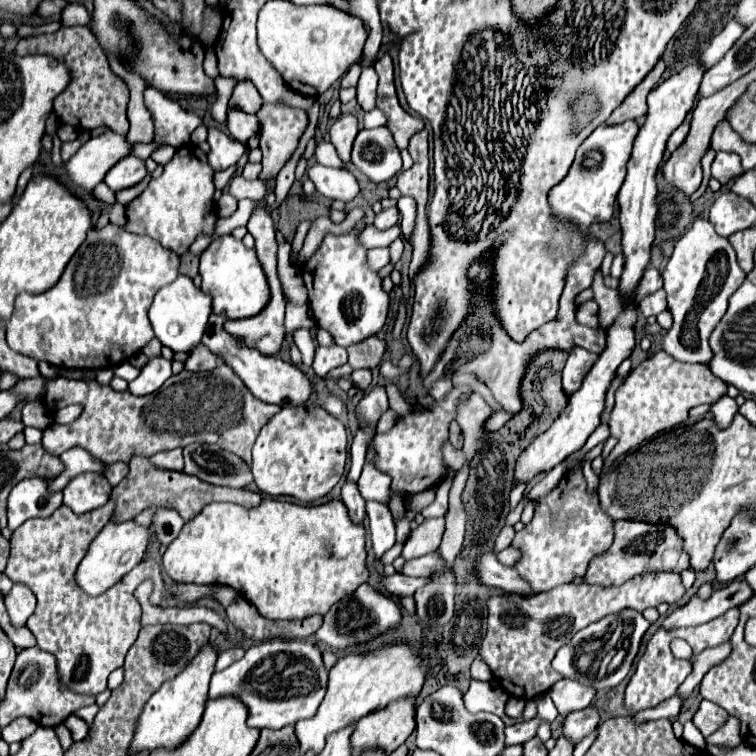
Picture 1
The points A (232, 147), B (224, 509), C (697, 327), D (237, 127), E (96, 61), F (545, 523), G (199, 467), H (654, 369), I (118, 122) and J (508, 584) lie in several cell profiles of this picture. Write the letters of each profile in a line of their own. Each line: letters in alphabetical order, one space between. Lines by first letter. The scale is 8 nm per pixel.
A
B
C
D
E I
F
G
H
J

